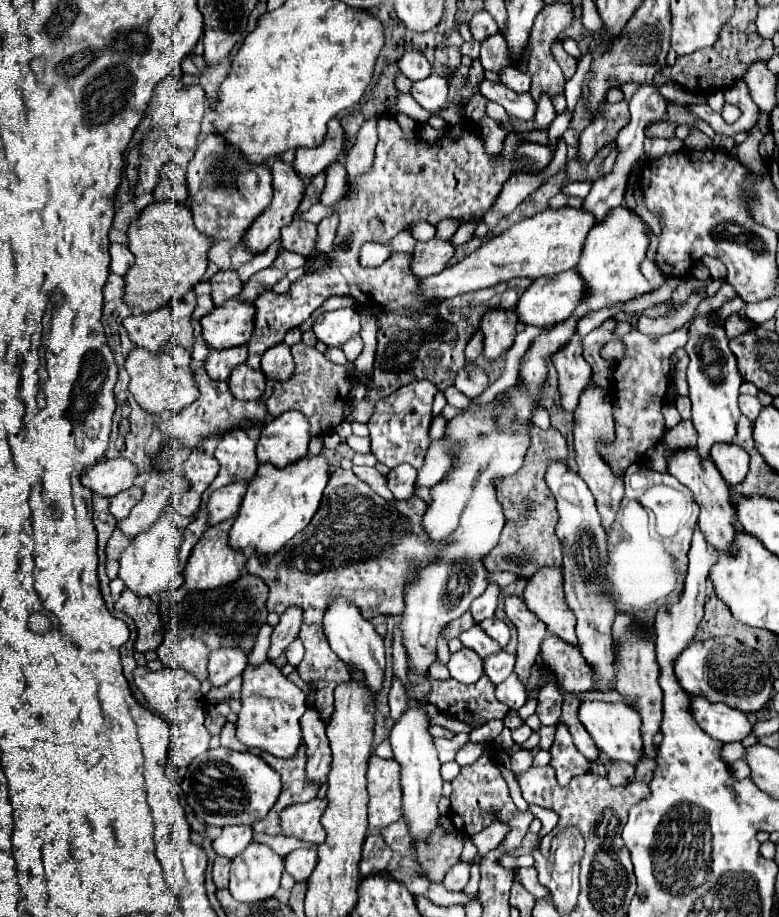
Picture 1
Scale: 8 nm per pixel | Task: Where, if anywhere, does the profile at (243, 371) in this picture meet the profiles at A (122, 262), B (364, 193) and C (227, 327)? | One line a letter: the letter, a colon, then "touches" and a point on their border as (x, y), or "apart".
A: apart
B: touches (252, 366)
C: apart

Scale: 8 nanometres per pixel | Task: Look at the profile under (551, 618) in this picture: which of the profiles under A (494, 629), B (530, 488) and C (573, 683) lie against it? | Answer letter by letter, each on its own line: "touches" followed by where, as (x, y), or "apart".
A: apart
B: touches (541, 567)
C: touches (562, 639)

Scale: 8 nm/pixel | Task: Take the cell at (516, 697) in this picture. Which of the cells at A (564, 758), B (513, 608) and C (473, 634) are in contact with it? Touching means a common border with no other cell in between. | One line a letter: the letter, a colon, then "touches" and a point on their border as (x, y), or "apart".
A: apart
B: touches (519, 677)
C: apart

